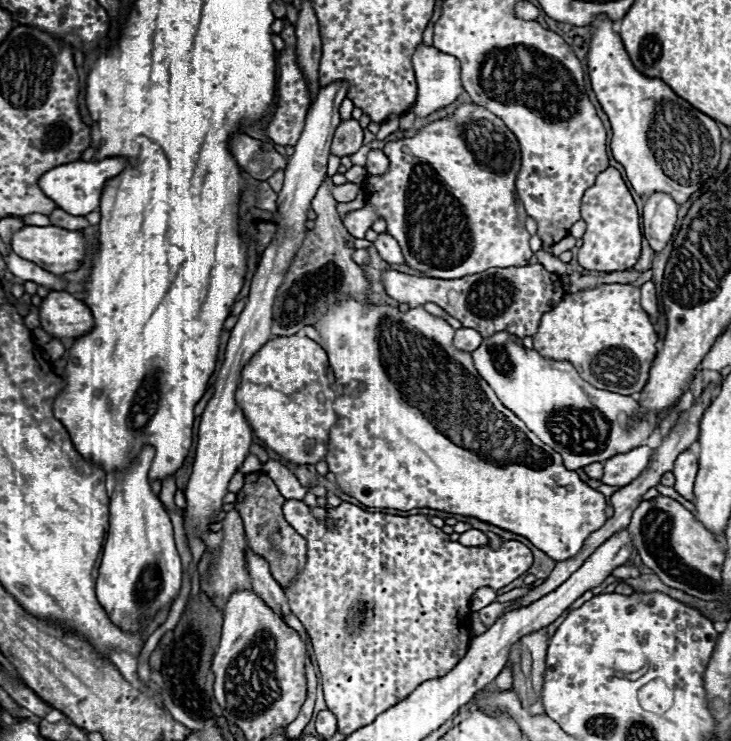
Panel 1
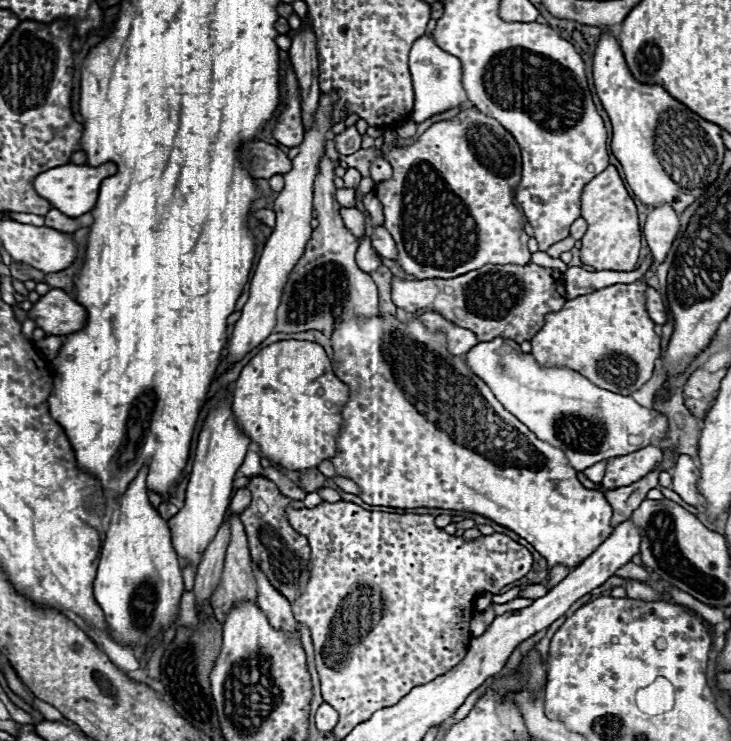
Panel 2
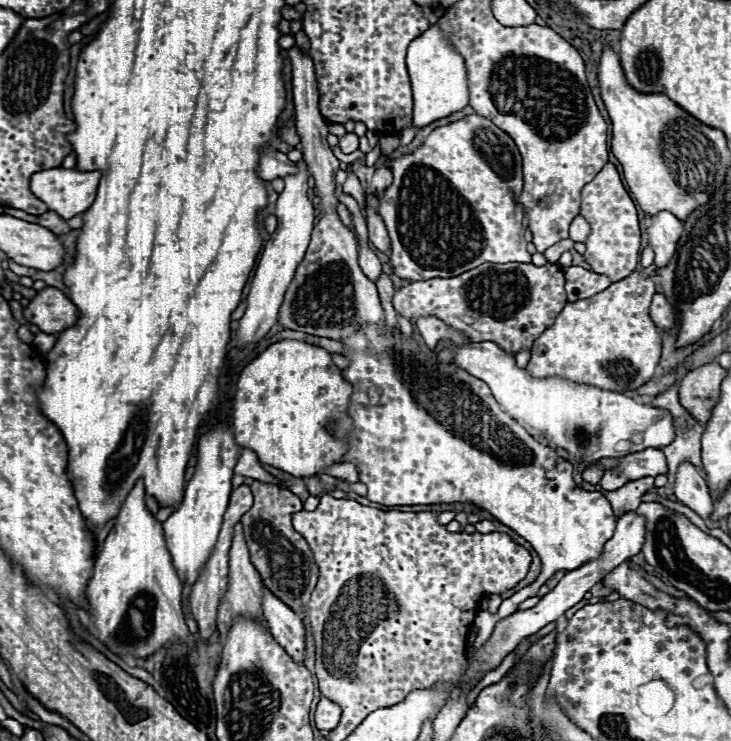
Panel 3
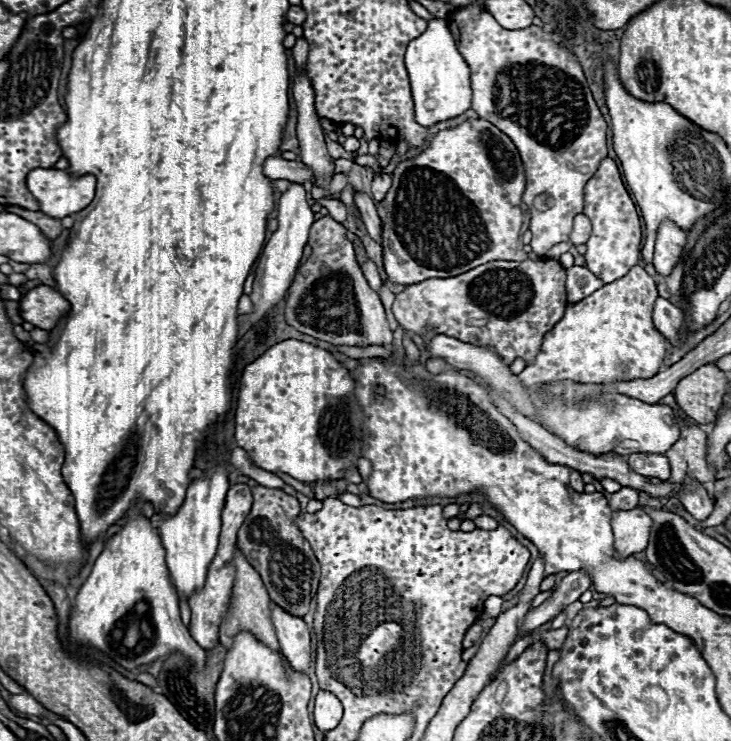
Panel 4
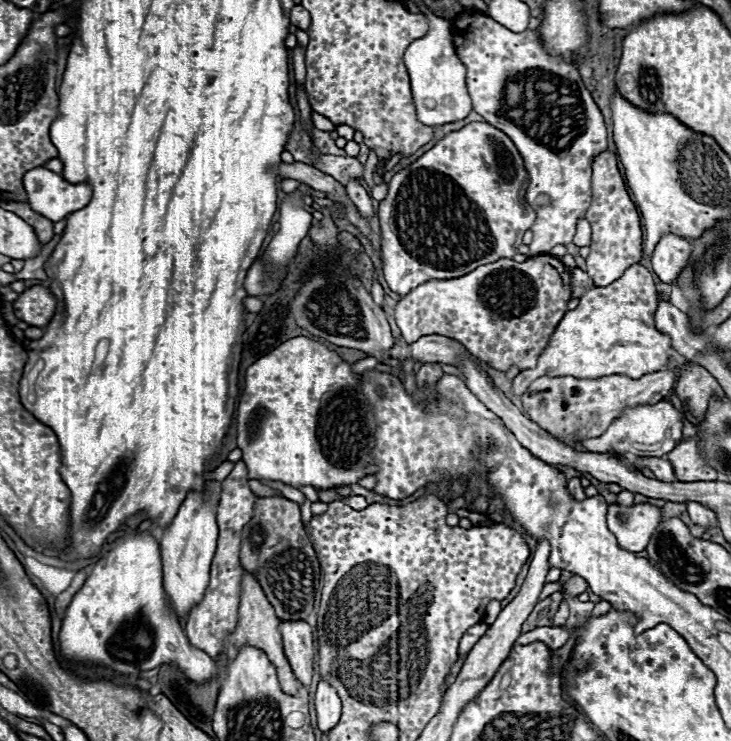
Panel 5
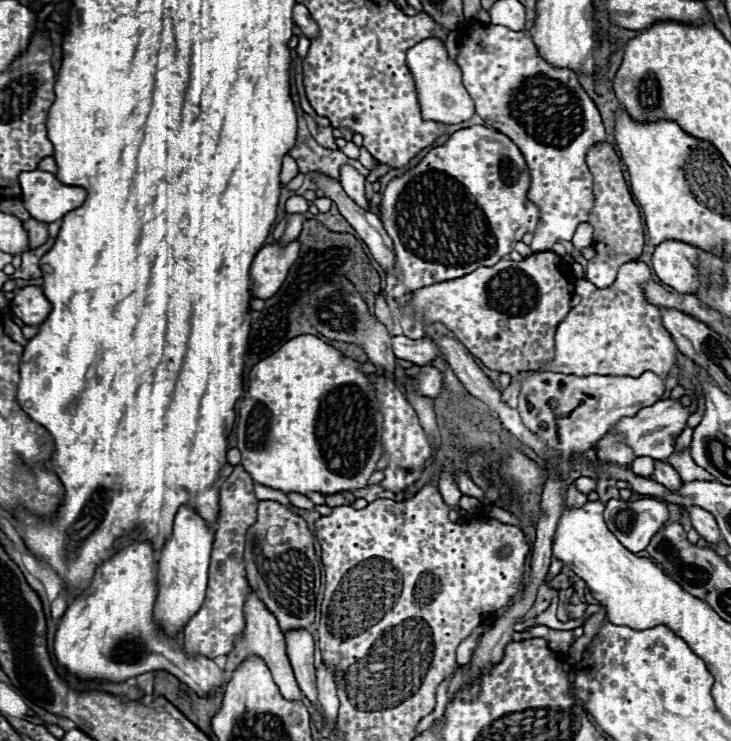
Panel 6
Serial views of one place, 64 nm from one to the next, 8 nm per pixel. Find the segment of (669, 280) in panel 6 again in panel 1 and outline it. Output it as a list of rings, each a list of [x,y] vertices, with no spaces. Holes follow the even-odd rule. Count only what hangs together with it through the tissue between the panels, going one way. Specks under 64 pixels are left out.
[[[654,192],[644,200],[642,226],[644,226],[644,236],[648,238],[654,252],[660,252],[670,240],[670,236],[674,234],[676,212],[678,212],[678,204],[670,194]]]

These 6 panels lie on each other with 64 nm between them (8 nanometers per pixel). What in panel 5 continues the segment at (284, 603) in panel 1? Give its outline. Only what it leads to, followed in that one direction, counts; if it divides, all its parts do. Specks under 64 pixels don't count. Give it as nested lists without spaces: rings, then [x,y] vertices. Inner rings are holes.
[[[280,620],[278,624],[284,644],[284,654],[294,670],[294,676],[310,688],[314,674],[314,642],[312,630],[304,620]]]

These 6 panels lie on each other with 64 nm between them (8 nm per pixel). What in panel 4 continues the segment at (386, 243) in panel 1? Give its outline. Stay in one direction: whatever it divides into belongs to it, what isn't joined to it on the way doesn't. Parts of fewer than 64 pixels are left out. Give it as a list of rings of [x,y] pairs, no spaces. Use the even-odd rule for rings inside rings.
[[[356,192],[354,194],[354,202],[362,214],[362,220],[364,220],[364,226],[370,234],[372,240],[376,240],[378,244],[382,244],[382,220],[376,212],[376,206],[374,206],[374,200],[370,196],[366,196],[364,192]]]

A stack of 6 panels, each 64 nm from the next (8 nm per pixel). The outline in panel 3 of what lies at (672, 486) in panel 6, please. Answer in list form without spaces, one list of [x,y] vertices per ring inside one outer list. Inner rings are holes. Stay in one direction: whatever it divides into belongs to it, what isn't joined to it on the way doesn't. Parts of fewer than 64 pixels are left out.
[[[648,448],[648,450],[642,450],[640,454],[628,454],[620,458],[616,468],[604,472],[600,486],[604,490],[618,490],[632,480],[640,480],[644,476],[658,476],[666,472],[668,472],[668,466],[662,450]]]

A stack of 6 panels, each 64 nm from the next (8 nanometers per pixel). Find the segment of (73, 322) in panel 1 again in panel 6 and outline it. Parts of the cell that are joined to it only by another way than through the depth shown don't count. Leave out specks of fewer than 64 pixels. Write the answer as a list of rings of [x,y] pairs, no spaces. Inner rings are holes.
[[[38,286],[20,288],[16,296],[10,300],[10,306],[12,306],[14,316],[20,318],[28,326],[40,326],[52,310],[50,300]]]

